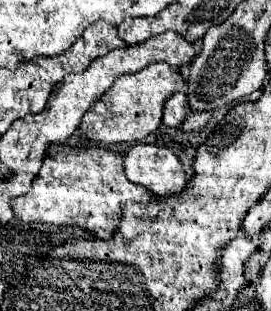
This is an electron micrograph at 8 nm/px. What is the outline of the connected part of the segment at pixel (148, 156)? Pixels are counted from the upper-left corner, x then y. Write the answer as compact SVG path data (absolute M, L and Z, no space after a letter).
M135 145L123 159L125 175L131 183L145 187L149 193L165 197L183 191L187 177L175 153L159 145Z

